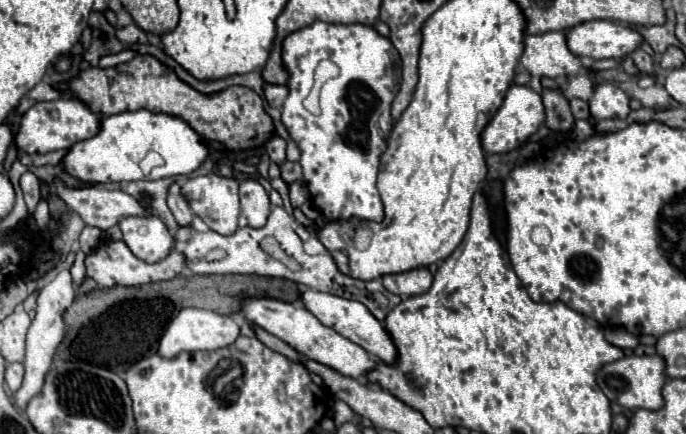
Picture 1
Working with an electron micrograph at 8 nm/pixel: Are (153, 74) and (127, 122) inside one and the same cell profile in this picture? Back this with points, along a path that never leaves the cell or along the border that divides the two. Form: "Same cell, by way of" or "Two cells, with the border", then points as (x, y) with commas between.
Two cells, with the border (102, 117), (142, 109), (164, 112), (184, 118), (185, 122), (188, 122), (189, 126), (192, 126), (193, 130), (196, 130), (205, 139)

